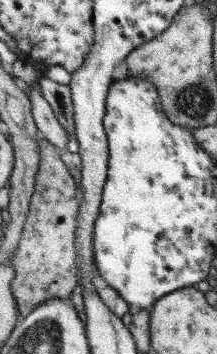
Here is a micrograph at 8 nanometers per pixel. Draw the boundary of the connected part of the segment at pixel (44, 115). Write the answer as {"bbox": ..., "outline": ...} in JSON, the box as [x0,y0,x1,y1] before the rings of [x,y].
{"bbox":[29,79,68,152],"outline":[[[40,79],[37,82],[34,88],[29,89],[35,121],[42,132],[42,136],[55,144],[61,152],[64,152],[68,146],[68,133],[66,133],[64,125],[58,120],[50,102],[42,96]]]}

